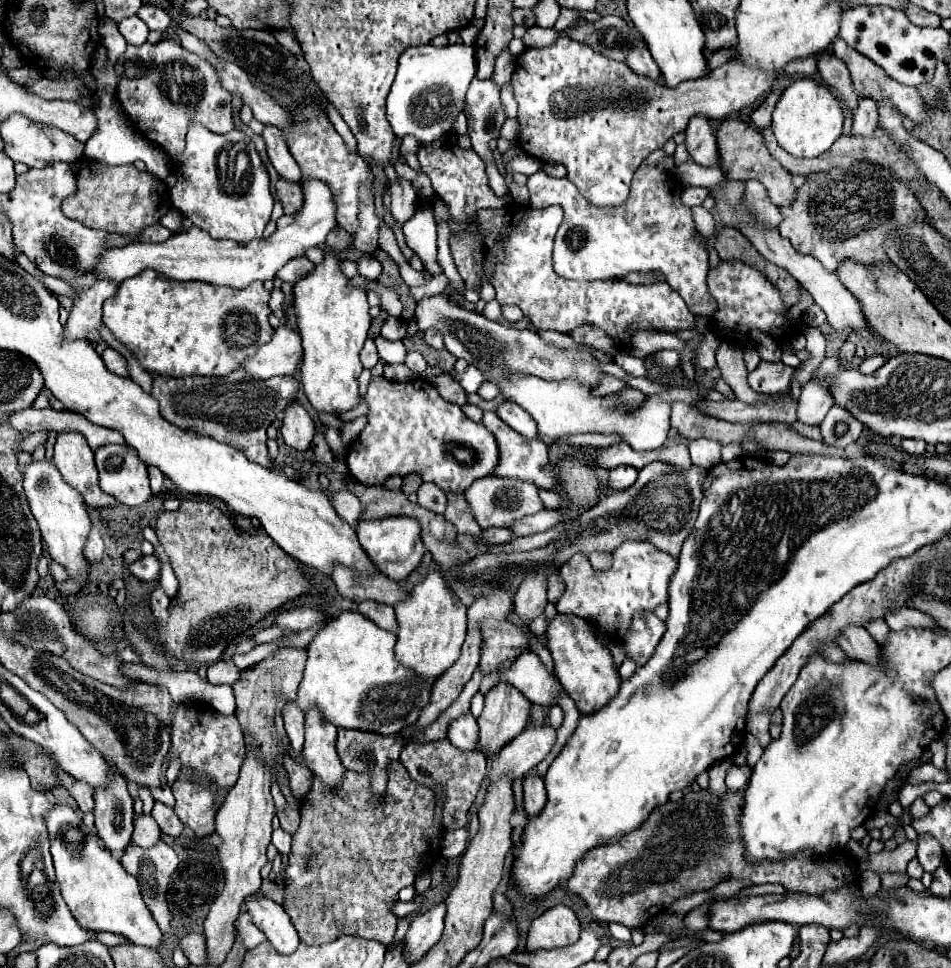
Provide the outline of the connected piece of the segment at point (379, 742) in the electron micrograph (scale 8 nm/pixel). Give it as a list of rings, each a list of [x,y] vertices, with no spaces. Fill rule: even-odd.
[[[339,730],[337,738],[337,752],[345,770],[369,772],[375,794],[383,794],[387,764],[399,758],[403,746],[405,742],[399,742],[399,736],[379,736],[361,730]]]

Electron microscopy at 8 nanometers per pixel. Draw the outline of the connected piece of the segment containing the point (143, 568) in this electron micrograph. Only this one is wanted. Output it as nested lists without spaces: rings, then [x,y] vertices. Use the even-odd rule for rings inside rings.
[[[141,556],[133,564],[129,564],[129,574],[139,580],[159,580],[161,564],[155,556]]]

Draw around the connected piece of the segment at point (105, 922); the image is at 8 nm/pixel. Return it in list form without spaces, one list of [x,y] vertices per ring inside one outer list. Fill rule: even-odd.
[[[55,804],[47,814],[43,814],[43,820],[49,830],[51,856],[61,896],[65,898],[71,914],[75,914],[75,920],[89,930],[121,934],[137,946],[157,950],[161,946],[161,930],[151,918],[135,878],[123,870],[119,860],[113,858],[109,850],[103,850],[103,842],[87,830],[83,820],[69,806]]]

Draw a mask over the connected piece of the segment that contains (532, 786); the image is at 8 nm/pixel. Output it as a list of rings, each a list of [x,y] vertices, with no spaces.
[[[531,768],[531,772],[527,772],[527,776],[523,778],[523,800],[525,800],[525,812],[529,816],[537,816],[547,802],[543,778],[535,772],[535,768]]]

